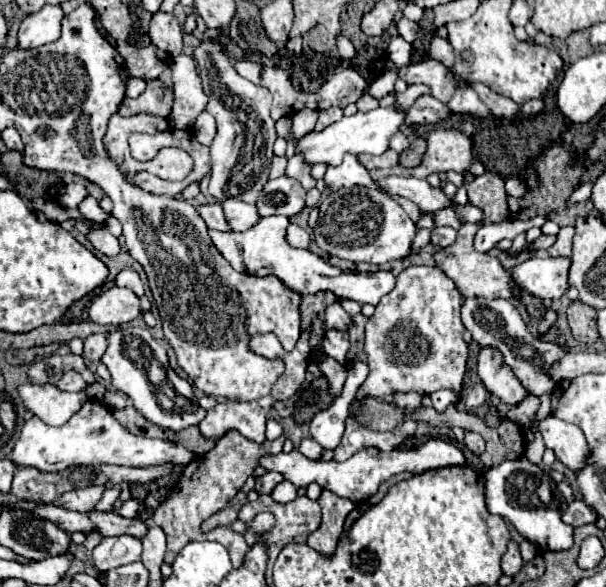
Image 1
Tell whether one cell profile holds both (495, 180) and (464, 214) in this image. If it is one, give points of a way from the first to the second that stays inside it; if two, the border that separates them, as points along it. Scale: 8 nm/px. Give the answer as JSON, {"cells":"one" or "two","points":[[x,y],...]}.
{"cells":"two","points":[[466,201],[468,203],[471,203],[473,206],[479,208],[479,210],[484,211],[483,220],[480,221],[479,224]]}

